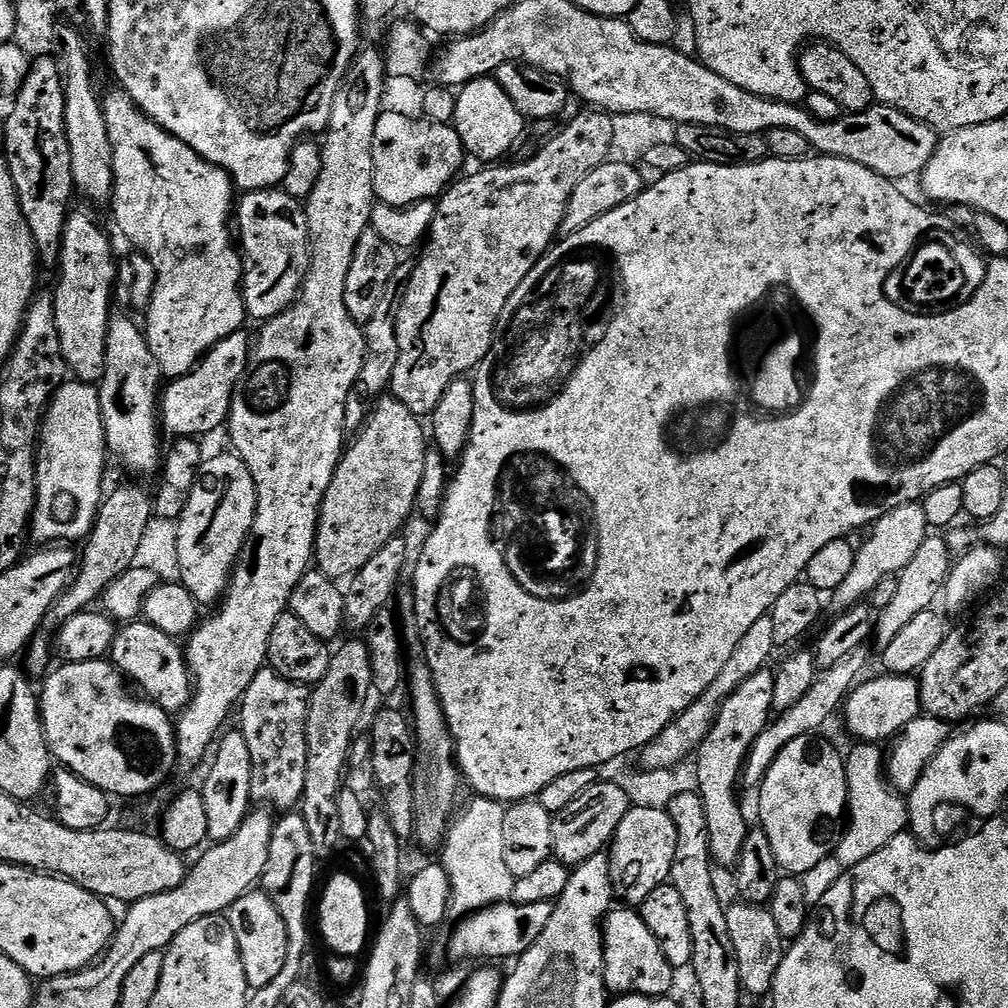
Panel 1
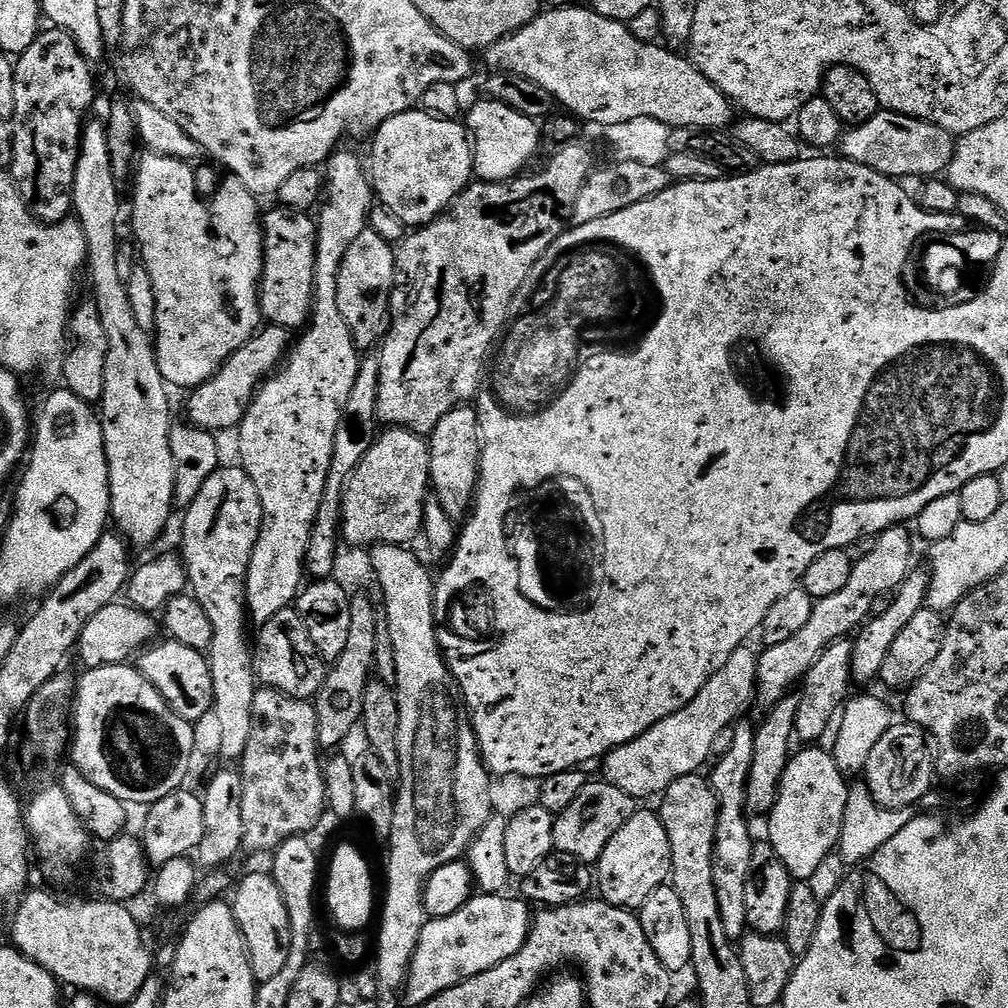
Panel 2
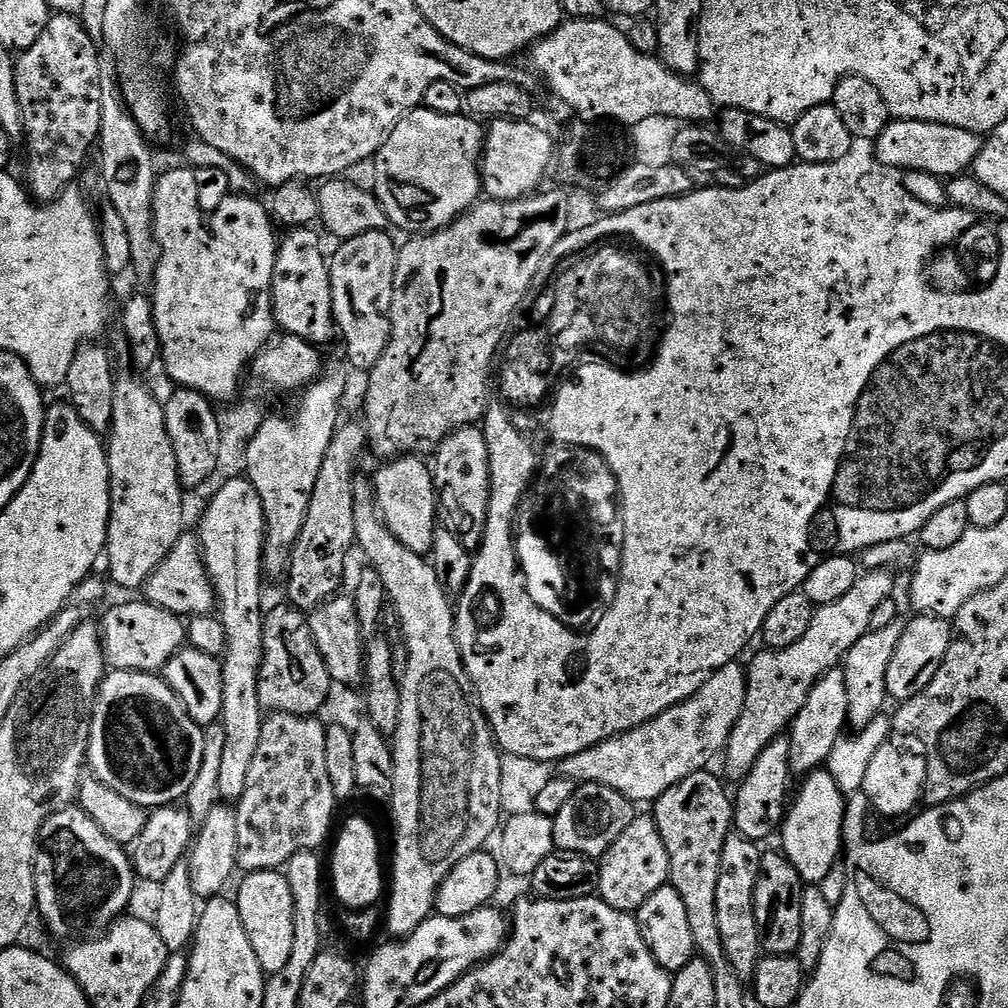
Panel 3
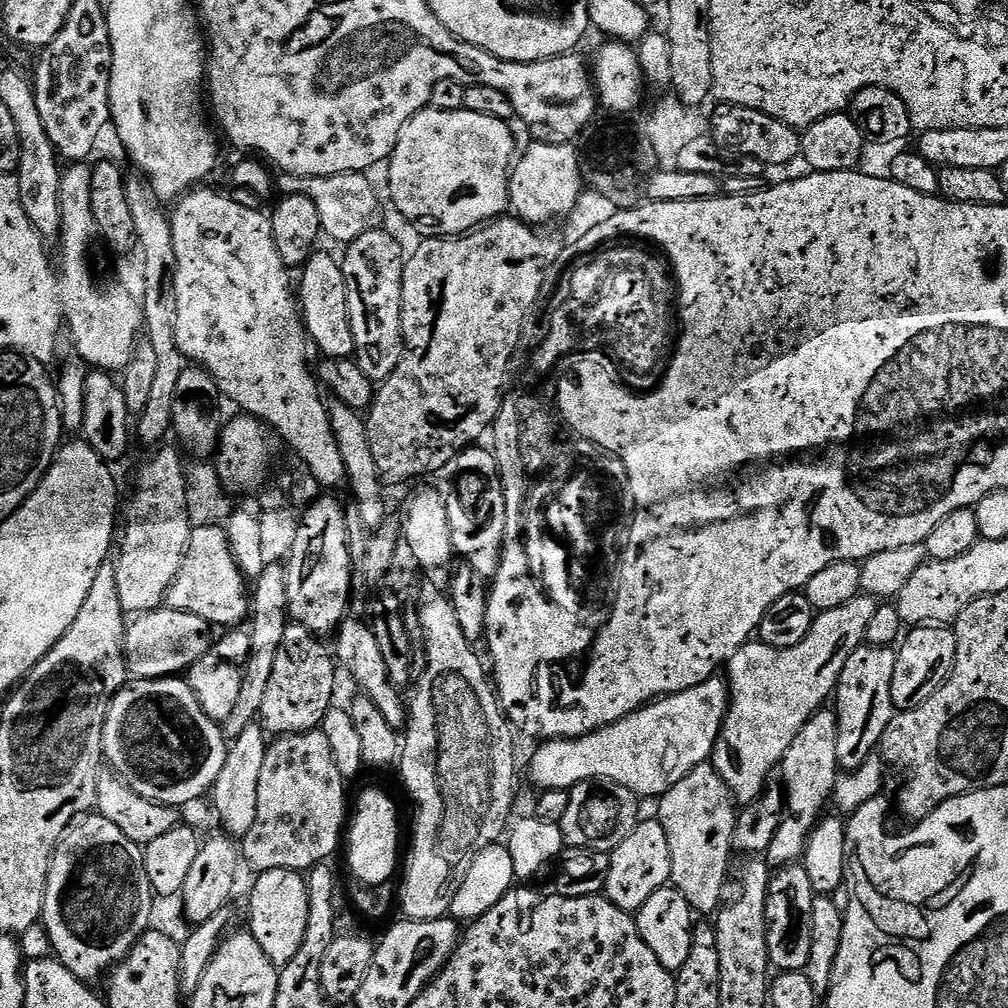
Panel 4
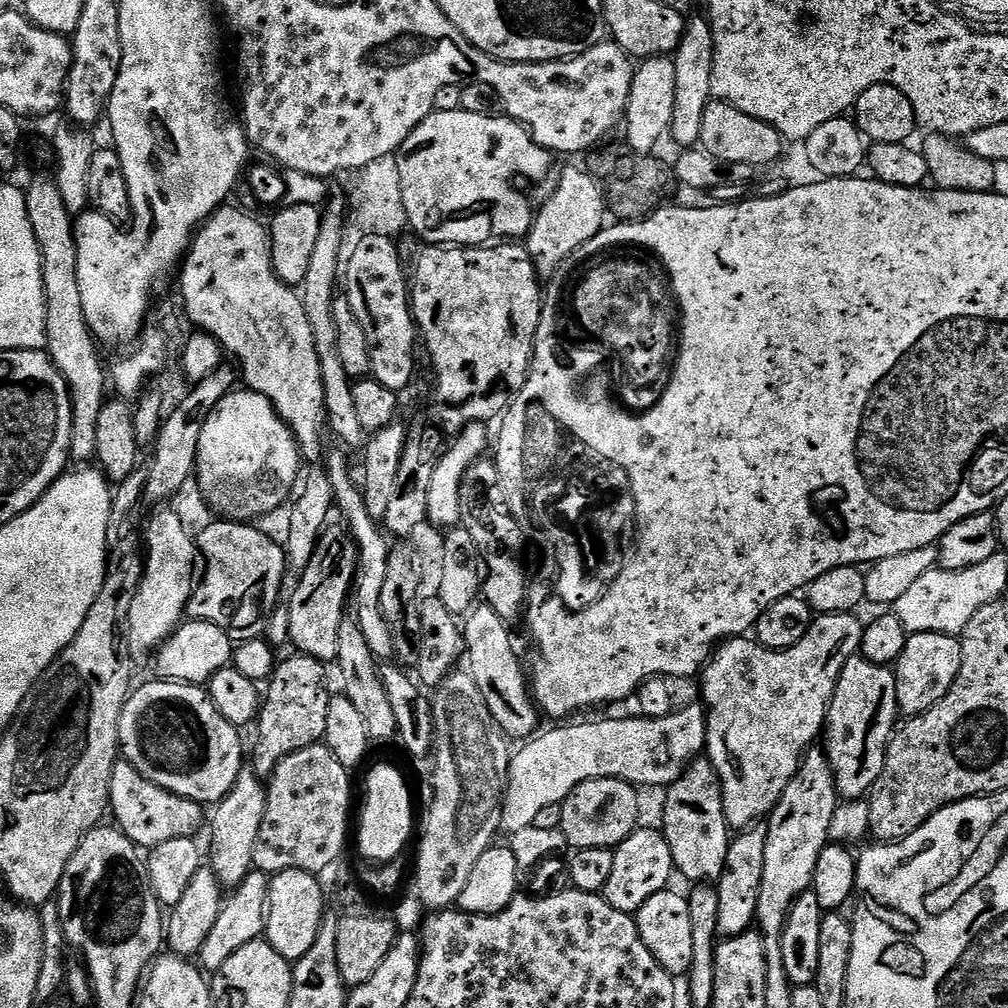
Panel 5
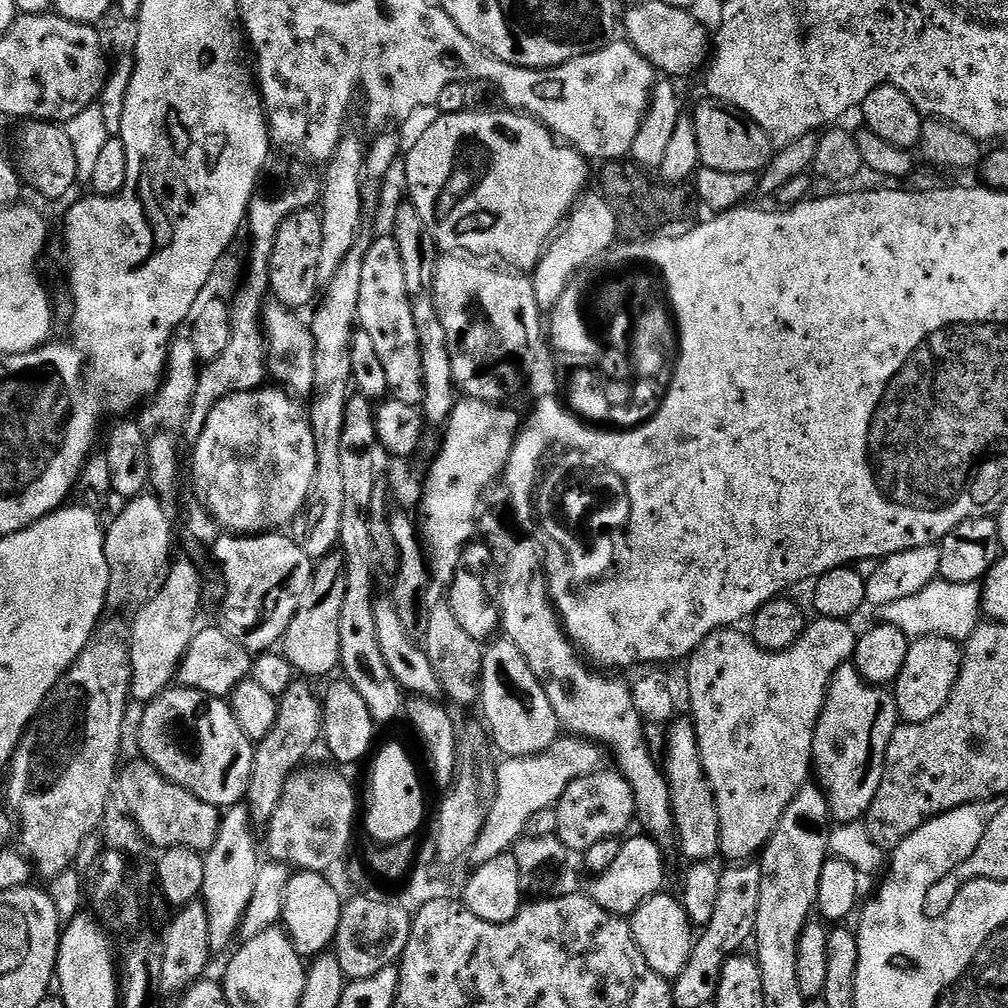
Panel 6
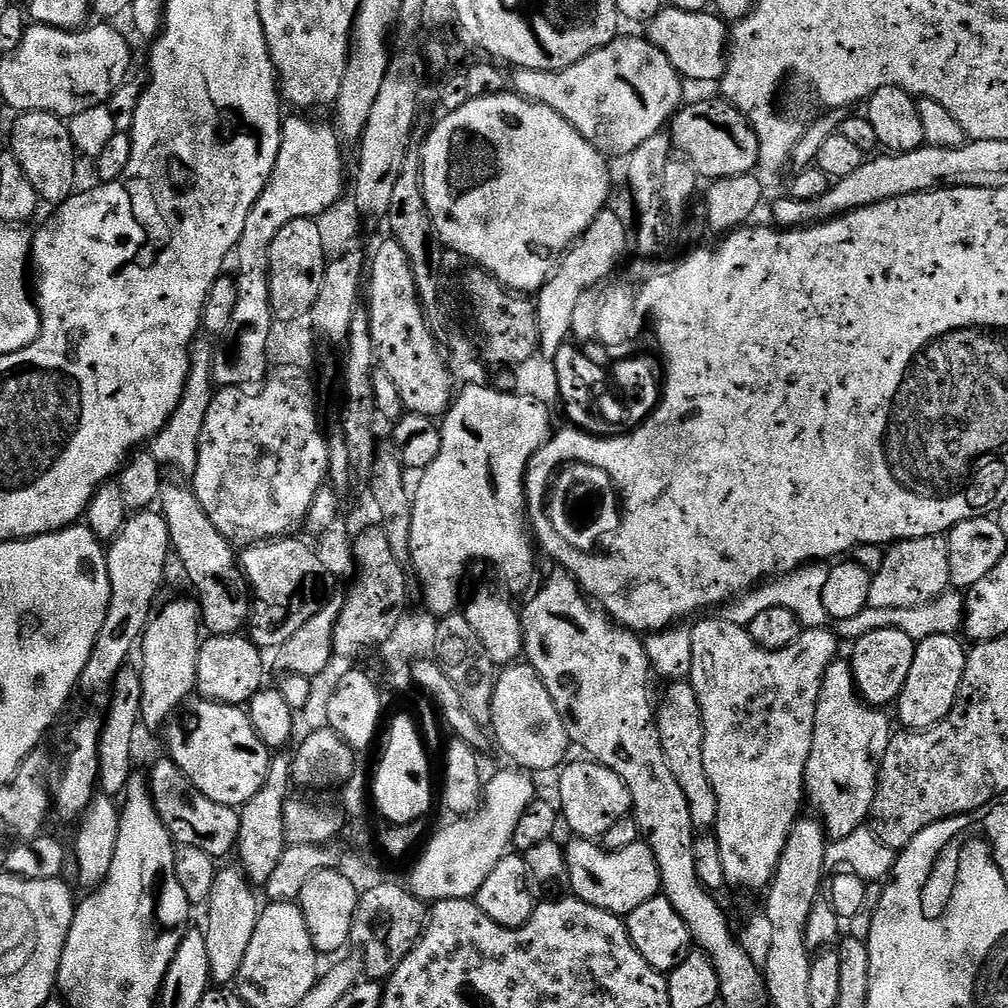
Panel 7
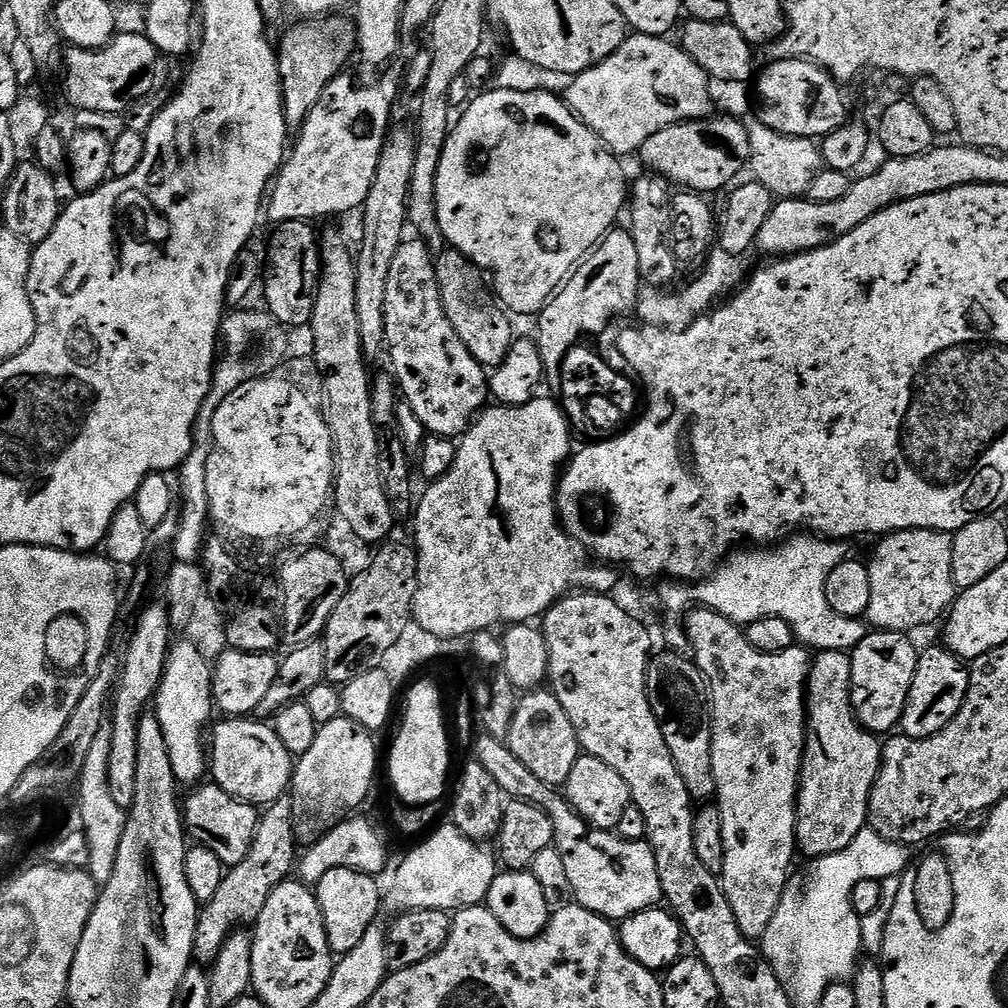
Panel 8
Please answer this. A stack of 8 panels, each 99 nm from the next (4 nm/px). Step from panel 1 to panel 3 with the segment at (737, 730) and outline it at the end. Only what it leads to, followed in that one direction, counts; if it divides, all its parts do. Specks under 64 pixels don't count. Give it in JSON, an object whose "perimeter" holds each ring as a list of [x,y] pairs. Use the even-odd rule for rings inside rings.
{"perimeter":[[[730,834],[722,846],[722,866],[718,874],[718,931],[722,933],[722,950],[730,966],[741,981],[748,982],[756,974],[756,968],[762,959],[762,945],[758,934],[758,918],[754,918],[754,890],[758,886],[760,867],[762,866],[762,848],[759,843],[739,834]]]}

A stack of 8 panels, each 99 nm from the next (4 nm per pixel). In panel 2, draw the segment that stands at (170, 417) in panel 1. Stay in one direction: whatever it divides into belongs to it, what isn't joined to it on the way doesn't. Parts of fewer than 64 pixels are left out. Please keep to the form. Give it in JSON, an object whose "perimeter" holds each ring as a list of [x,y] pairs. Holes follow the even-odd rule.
{"perimeter":[[[268,324],[242,346],[205,384],[191,389],[187,419],[197,428],[213,434],[239,428],[256,389],[283,365],[290,348],[289,333],[282,326]]]}

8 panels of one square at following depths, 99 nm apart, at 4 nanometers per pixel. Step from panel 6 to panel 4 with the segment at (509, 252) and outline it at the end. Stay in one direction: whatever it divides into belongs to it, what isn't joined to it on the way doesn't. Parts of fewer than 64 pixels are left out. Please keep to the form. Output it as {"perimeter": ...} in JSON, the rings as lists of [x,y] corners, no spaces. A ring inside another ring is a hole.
{"perimeter":[[[431,106],[424,111],[414,114],[406,126],[402,126],[402,134],[398,134],[398,142],[394,146],[391,156],[386,161],[388,168],[388,196],[392,199],[391,207],[405,216],[418,229],[424,238],[451,238],[463,236],[464,233],[473,231],[497,218],[503,217],[509,211],[508,203],[508,177],[514,164],[512,156],[512,132],[509,125],[498,118],[486,118],[486,114],[473,112],[443,112]]]}

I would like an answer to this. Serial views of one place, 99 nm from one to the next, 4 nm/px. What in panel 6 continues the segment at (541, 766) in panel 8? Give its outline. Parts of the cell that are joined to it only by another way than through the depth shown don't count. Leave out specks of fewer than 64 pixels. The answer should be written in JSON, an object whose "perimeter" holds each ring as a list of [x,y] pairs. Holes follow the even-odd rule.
{"perimeter":[[[507,638],[493,639],[484,648],[478,704],[484,707],[491,743],[499,755],[501,752],[501,757],[544,752],[561,735],[560,720],[554,714],[554,706],[550,706],[550,698],[546,698],[546,690],[538,678],[534,678],[534,670],[530,670],[526,658],[522,658],[522,650]]]}

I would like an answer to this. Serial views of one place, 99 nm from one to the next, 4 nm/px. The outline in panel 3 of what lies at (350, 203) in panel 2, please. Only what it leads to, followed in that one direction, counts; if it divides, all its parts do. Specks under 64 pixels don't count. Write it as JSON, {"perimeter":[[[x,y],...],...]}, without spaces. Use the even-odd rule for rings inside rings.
{"perimeter":[[[332,366],[325,367],[320,379],[303,389],[304,397],[300,400],[300,409],[297,410],[293,420],[288,416],[269,415],[261,429],[248,442],[246,479],[252,483],[254,490],[258,490],[258,498],[262,498],[266,525],[264,570],[269,577],[283,577],[288,571],[289,564],[292,563],[292,551],[298,542],[298,534],[302,534],[310,498],[314,494],[314,486],[318,482],[318,470],[322,470],[322,458],[326,458],[326,446],[330,446],[332,436],[342,420],[340,403],[344,400],[344,391],[347,388],[348,376],[342,369],[332,368]]]}

